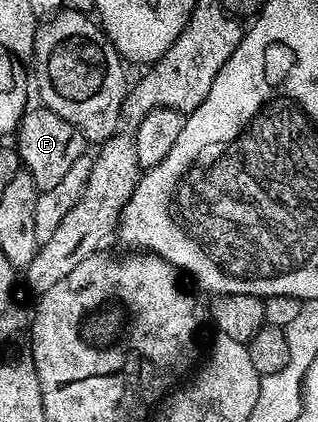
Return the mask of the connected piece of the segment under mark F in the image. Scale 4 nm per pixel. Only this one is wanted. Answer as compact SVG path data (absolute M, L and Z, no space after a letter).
M42 104L36 107L36 110L35 107L28 109L19 121L17 149L22 169L27 170L29 176L33 176L33 184L37 184L42 192L55 187L69 173L69 168L73 168L74 162L88 149L89 143L82 132L69 124L69 120L61 120L57 112Z

